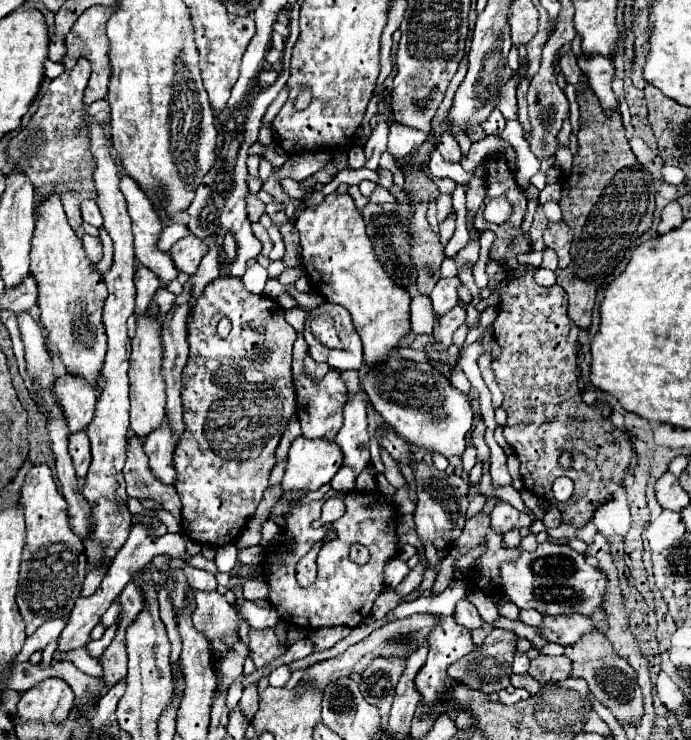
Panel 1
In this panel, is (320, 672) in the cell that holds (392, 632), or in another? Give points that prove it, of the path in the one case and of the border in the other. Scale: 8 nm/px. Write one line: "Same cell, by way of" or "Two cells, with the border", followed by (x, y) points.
Same cell, by way of (355, 656)

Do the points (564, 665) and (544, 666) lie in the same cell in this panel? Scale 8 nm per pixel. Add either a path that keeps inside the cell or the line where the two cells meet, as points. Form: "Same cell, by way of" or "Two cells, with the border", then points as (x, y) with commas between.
Same cell, by way of (554, 665)

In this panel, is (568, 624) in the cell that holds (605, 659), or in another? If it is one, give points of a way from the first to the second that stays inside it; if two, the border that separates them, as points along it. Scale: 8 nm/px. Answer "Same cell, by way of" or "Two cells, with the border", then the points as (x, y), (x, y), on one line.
Two cells, with the border (565, 646), (574, 645), (575, 643), (578, 643), (582, 639), (583, 635), (586, 635), (588, 632), (591, 631), (596, 631), (600, 628)

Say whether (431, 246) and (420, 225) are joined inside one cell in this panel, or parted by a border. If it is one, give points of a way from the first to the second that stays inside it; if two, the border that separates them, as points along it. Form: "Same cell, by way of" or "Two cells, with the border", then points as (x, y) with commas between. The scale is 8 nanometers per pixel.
Same cell, by way of (432, 245)

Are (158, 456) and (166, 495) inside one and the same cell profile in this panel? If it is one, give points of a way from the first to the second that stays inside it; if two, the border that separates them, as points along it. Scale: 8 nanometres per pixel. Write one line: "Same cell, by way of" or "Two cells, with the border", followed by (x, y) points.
Two cells, with the border (143, 441), (148, 464), (155, 479), (158, 479), (165, 485), (173, 484)

